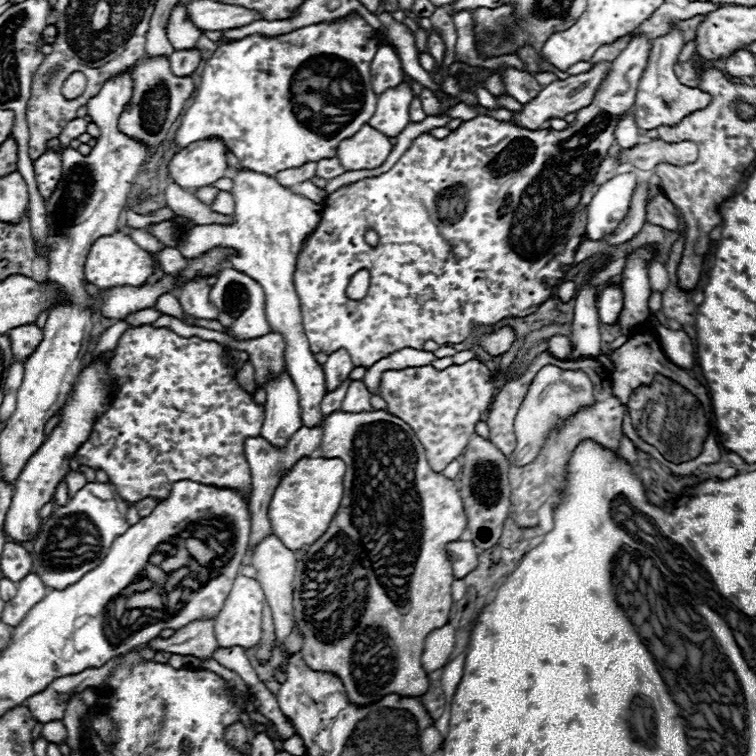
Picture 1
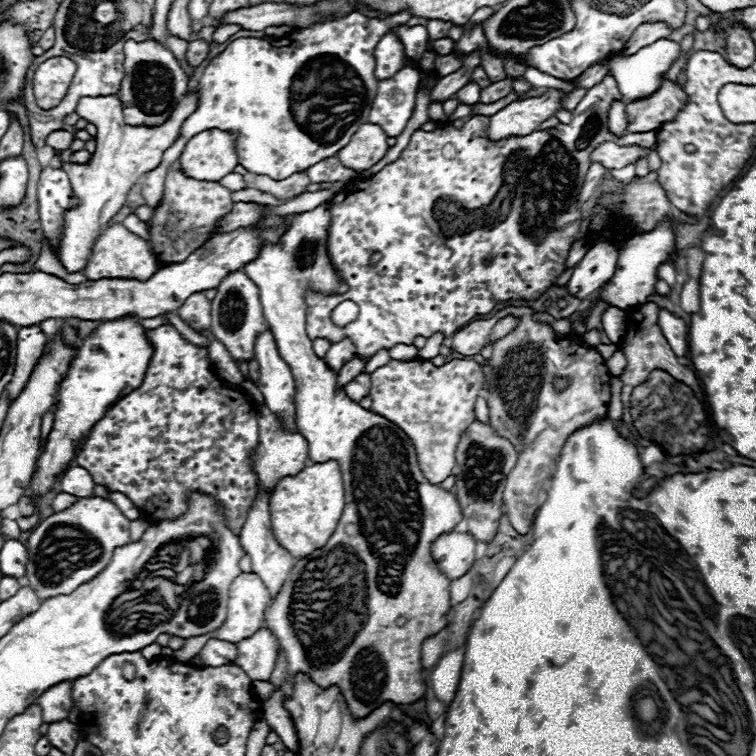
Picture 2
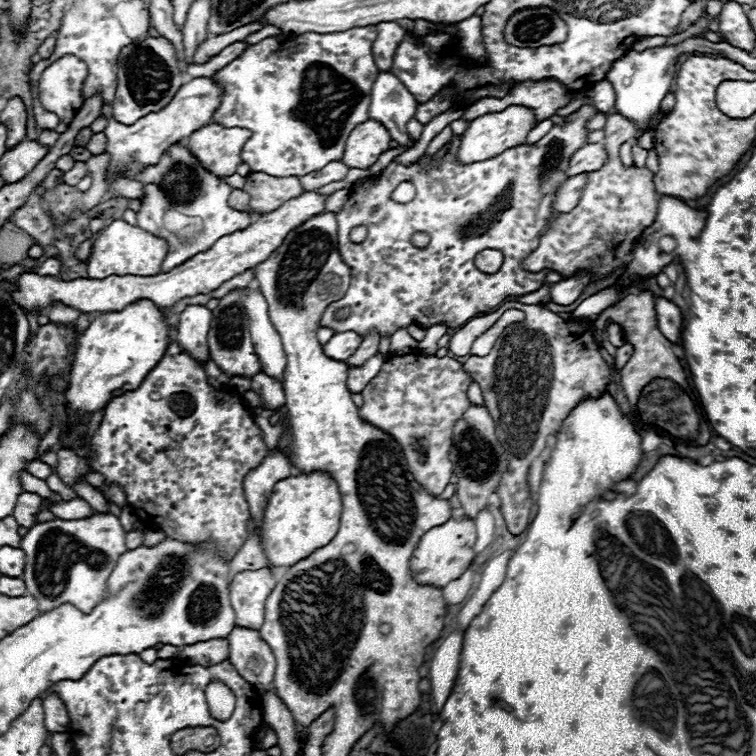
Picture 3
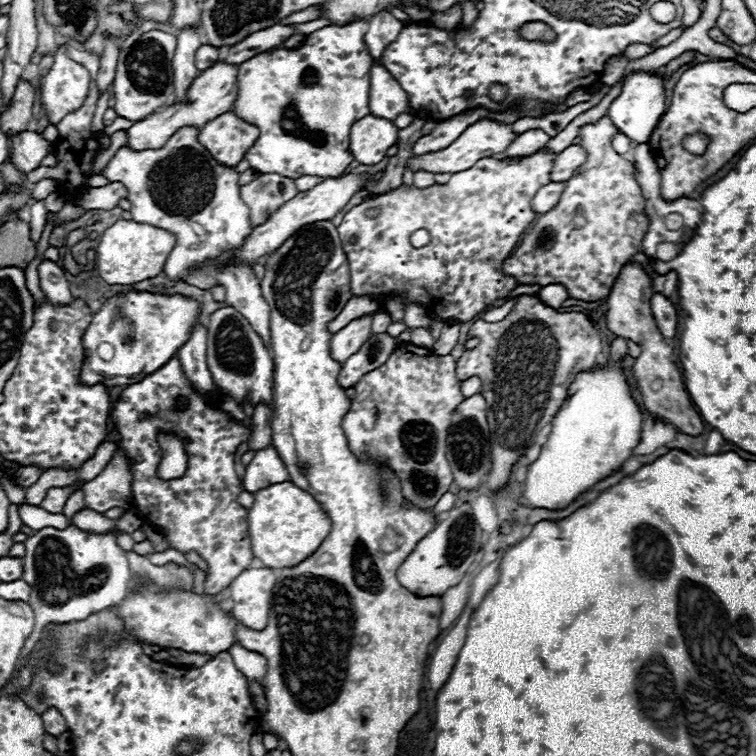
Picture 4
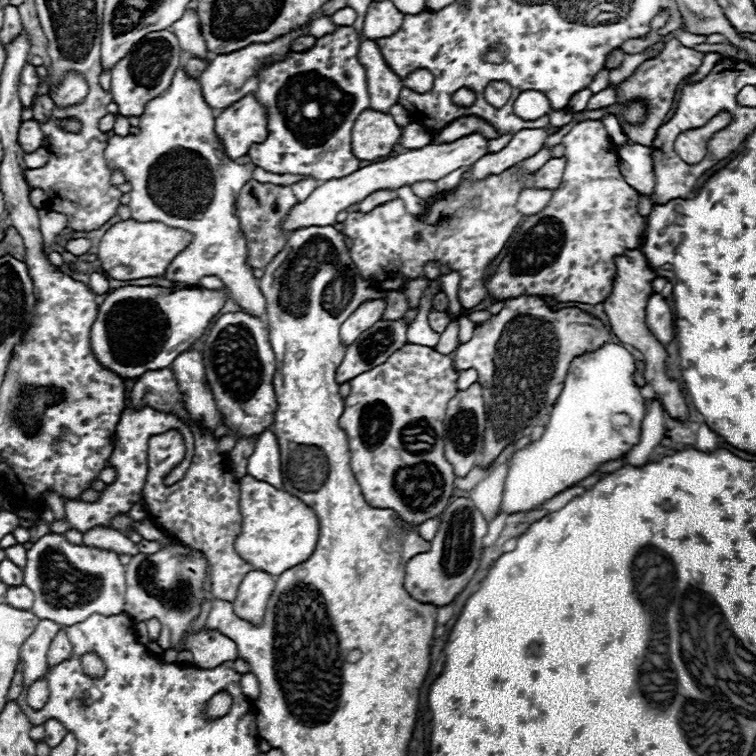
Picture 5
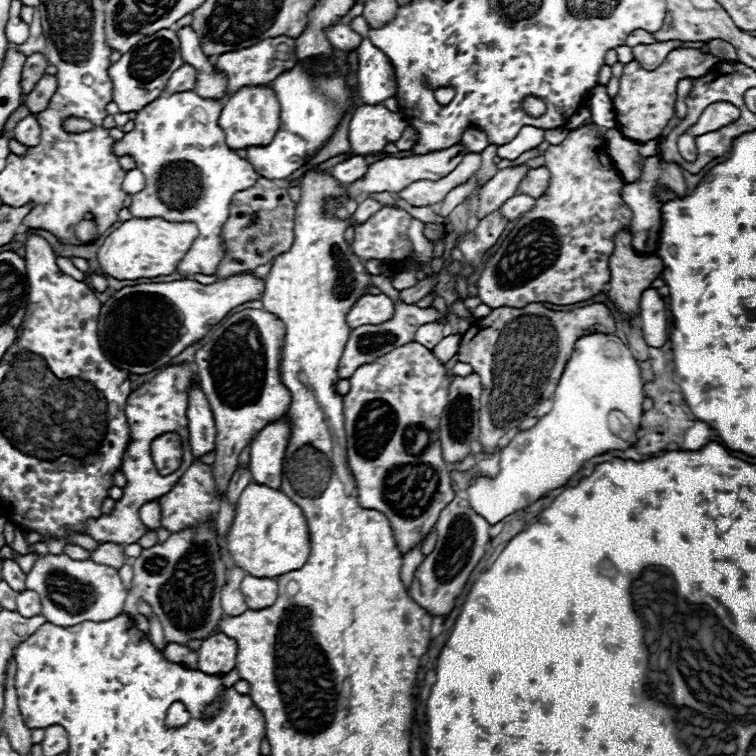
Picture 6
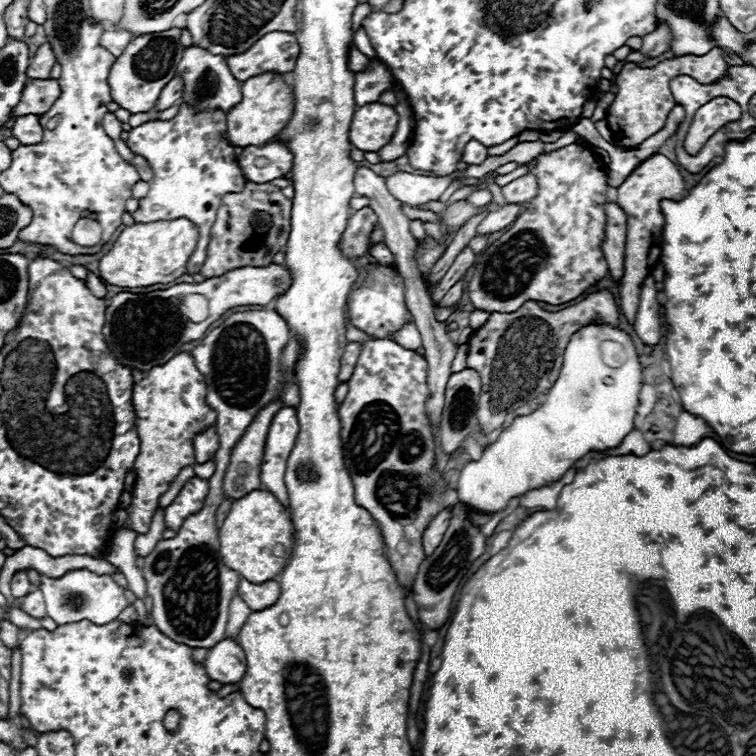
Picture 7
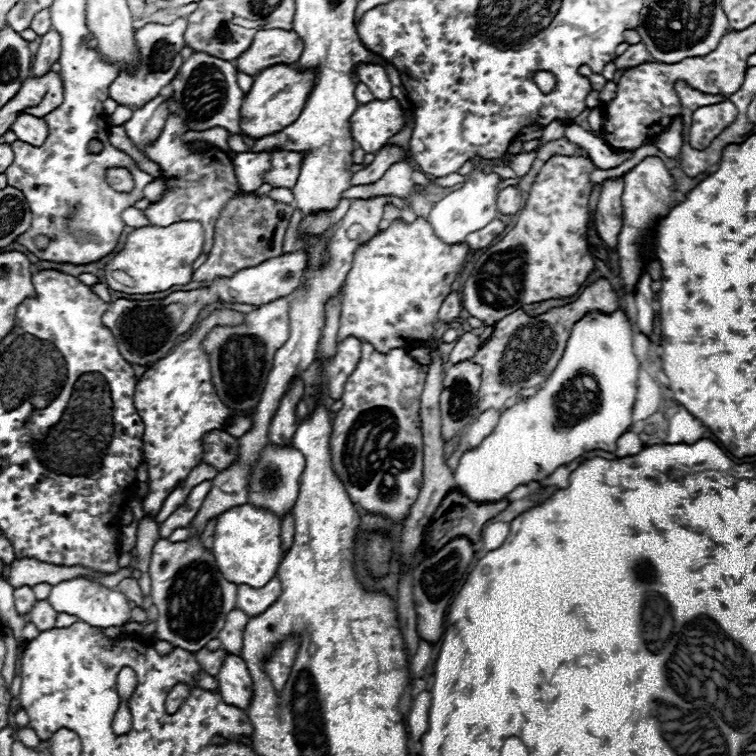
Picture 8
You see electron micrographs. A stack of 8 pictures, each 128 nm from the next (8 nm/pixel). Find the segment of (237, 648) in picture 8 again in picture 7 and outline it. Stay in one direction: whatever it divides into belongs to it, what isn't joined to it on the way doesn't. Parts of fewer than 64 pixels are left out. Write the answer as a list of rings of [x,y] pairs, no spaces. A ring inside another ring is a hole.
[[[234,594],[234,598],[230,600],[230,608],[228,608],[228,624],[226,624],[226,638],[236,638],[236,634],[238,634],[238,630],[242,628],[242,624],[244,624],[244,620],[248,618],[248,614],[250,614],[252,610],[244,604],[244,600],[238,596],[238,594]]]

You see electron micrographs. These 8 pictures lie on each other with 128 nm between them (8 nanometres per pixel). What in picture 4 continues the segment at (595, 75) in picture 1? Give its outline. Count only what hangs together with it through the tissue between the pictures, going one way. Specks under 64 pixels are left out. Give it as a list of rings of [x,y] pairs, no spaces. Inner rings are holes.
[[[482,118],[482,120],[474,122],[472,126],[468,126],[458,136],[458,140],[454,140],[448,148],[444,148],[440,152],[428,152],[424,156],[412,156],[410,166],[412,166],[412,170],[424,168],[428,172],[460,172],[460,170],[468,170],[482,158],[502,154],[512,144],[512,140],[516,140],[516,136],[518,134],[512,130],[512,124],[502,124],[502,122],[496,122],[496,120]]]

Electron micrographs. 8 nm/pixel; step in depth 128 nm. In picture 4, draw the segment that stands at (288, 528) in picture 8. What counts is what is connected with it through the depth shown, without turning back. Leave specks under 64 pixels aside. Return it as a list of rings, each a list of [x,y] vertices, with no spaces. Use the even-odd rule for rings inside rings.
[[[268,446],[268,448],[258,450],[252,462],[246,466],[242,488],[250,494],[256,494],[262,488],[268,488],[278,482],[286,482],[288,478],[290,476],[282,458],[272,446]]]

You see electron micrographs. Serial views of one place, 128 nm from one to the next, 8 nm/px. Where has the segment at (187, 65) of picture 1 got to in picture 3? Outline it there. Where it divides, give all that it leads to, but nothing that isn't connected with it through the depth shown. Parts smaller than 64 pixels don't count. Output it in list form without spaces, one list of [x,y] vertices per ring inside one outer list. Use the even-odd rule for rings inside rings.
[[[252,22],[252,24],[246,24],[244,28],[236,28],[236,30],[232,30],[232,32],[226,32],[226,34],[220,34],[220,36],[212,36],[212,38],[204,40],[204,42],[196,48],[192,60],[194,60],[196,64],[204,64],[204,62],[208,62],[212,56],[216,56],[218,52],[222,52],[226,46],[244,40],[250,32],[256,32],[256,30],[260,30],[262,26],[264,26],[264,24]]]

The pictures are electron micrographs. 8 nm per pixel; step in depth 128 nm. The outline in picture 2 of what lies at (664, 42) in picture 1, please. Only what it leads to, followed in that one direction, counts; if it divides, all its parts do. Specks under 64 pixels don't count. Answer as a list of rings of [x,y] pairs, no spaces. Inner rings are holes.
[[[664,76],[660,88],[654,94],[628,102],[628,132],[650,132],[660,128],[664,122],[672,122],[686,102],[688,94],[682,90],[682,86],[670,82]]]

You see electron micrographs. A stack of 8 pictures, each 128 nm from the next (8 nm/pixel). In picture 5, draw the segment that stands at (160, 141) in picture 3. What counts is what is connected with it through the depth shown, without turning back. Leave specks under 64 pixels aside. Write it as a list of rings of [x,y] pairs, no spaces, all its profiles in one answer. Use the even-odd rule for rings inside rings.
[[[288,34],[284,38],[278,38],[274,42],[268,42],[268,44],[250,44],[248,48],[242,48],[242,50],[236,50],[236,52],[230,52],[230,54],[220,54],[220,56],[214,56],[214,60],[210,62],[210,66],[200,74],[198,82],[200,82],[200,88],[202,88],[202,98],[204,102],[218,114],[222,112],[224,108],[232,106],[236,100],[256,92],[258,88],[258,78],[256,78],[256,70],[266,64],[266,62],[274,62],[278,58],[282,58],[284,54],[290,52],[290,42],[296,38],[298,34]]]

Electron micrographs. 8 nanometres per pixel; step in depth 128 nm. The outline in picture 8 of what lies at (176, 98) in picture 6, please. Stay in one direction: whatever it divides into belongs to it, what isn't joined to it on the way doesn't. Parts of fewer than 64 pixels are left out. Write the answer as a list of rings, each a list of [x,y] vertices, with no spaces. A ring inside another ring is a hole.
[[[170,114],[160,136],[150,146],[144,148],[146,156],[160,166],[162,180],[166,186],[162,198],[152,202],[144,210],[144,216],[154,226],[168,226],[174,220],[198,220],[200,224],[204,224],[202,226],[204,228],[202,254],[206,254],[212,248],[214,224],[220,216],[220,210],[234,194],[240,192],[240,186],[234,176],[234,166],[232,166],[230,156],[216,146],[206,148],[202,152],[192,152],[190,144],[182,140],[186,132],[188,132],[188,126],[180,120],[180,116]]]

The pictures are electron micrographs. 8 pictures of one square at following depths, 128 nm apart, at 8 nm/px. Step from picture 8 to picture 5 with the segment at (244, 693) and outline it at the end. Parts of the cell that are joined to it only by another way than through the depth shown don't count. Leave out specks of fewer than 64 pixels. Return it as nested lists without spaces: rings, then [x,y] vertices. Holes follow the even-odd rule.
[[[202,628],[192,632],[184,640],[184,648],[192,652],[194,664],[198,668],[214,668],[222,662],[232,662],[236,654],[236,644],[218,630]]]

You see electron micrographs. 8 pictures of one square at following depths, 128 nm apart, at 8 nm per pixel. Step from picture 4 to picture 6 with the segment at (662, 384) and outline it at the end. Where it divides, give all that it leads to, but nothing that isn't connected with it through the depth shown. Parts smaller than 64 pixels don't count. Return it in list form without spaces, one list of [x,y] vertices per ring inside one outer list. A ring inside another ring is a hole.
[[[618,232],[614,238],[614,252],[610,256],[610,290],[608,290],[608,298],[612,300],[612,304],[616,306],[616,310],[622,314],[624,320],[628,320],[630,316],[636,316],[640,312],[640,298],[642,292],[650,288],[650,284],[660,276],[662,272],[662,264],[656,256],[642,256],[638,252],[634,252],[632,244],[630,244],[630,234],[628,232]]]

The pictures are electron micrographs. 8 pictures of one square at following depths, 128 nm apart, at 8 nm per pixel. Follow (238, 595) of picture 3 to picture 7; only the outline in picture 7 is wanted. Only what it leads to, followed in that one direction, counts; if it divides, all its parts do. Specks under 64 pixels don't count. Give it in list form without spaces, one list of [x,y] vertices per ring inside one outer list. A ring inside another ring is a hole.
[[[242,578],[238,584],[238,594],[252,610],[264,610],[278,600],[280,584],[274,580],[262,582],[262,584],[252,584]]]

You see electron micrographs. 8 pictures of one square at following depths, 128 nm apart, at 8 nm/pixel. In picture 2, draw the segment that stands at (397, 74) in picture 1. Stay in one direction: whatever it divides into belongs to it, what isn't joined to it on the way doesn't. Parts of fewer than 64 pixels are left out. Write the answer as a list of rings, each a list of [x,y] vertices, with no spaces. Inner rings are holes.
[[[384,34],[380,44],[376,46],[374,52],[376,58],[376,80],[388,80],[392,78],[398,70],[402,70],[408,64],[408,58],[404,56],[404,48],[400,44],[400,40],[396,38],[396,34]]]

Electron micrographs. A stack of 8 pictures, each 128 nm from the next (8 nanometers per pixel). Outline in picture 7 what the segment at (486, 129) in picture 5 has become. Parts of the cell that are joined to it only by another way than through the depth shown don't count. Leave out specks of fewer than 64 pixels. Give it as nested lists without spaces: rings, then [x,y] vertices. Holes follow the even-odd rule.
[[[470,140],[466,146],[464,146],[464,152],[462,152],[462,160],[466,164],[480,164],[488,158],[488,148],[482,146],[478,140]]]

